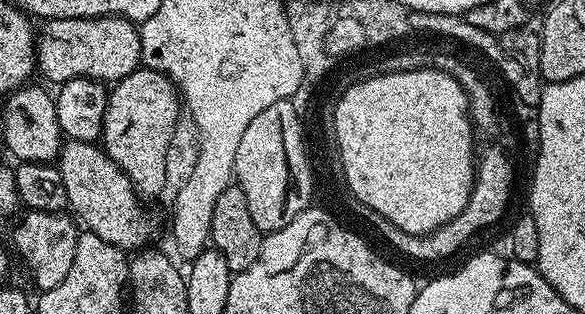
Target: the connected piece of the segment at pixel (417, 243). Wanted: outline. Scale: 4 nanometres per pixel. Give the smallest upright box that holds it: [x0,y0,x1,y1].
[377,146,513,263]

